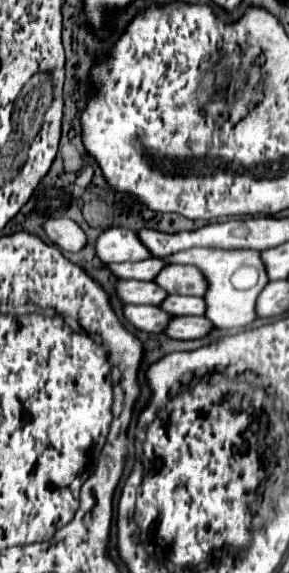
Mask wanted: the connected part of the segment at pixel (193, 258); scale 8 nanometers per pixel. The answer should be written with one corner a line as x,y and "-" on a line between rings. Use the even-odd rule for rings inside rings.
194,247
188,251
174,253
170,257
162,257
164,263
168,265
192,265
196,267
208,287
204,293
204,303
206,303
206,319
214,323
214,327
220,329
240,329
244,325
250,325
256,319
254,313
254,301
258,293
264,289
268,283
264,265
258,257
258,251
248,251
248,249
234,249
234,251
224,251
224,249
202,249

